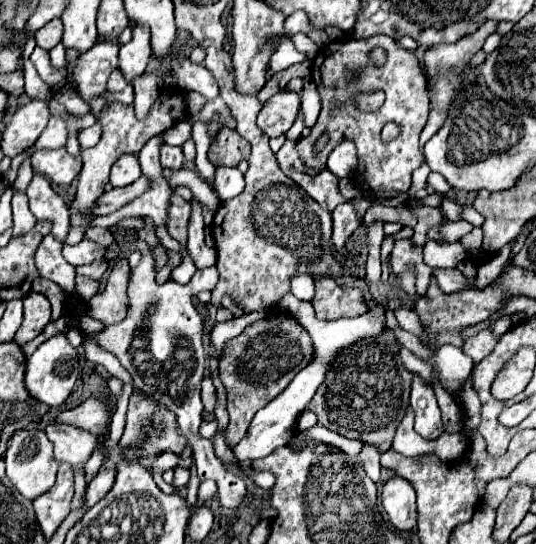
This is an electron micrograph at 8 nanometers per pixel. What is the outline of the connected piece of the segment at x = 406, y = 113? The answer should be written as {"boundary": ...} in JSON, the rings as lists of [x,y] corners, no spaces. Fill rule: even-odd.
{"boundary":[[[373,35],[369,39],[333,41],[317,51],[313,65],[321,73],[321,83],[317,87],[321,95],[321,111],[310,134],[297,142],[296,149],[300,159],[307,167],[321,169],[329,153],[343,139],[351,139],[355,141],[357,153],[359,153],[357,181],[365,193],[375,195],[377,191],[391,191],[391,189],[407,191],[411,187],[411,171],[423,165],[423,155],[419,151],[419,135],[429,115],[427,77],[415,53],[403,49],[395,39],[387,35]],[[371,47],[383,47],[387,53],[387,61],[381,67],[369,59]],[[351,69],[361,69],[359,81],[345,79],[347,77],[345,73],[351,73]],[[373,91],[383,91],[385,103],[381,105],[381,109],[373,113],[359,113],[359,109],[353,105],[353,97],[357,93],[373,93]],[[318,123],[325,123],[325,125],[318,125]],[[387,123],[397,123],[401,129],[399,137],[391,143],[381,141],[381,129]],[[323,133],[329,135],[329,141],[323,147],[323,151],[317,154],[313,150],[313,145]]]}

